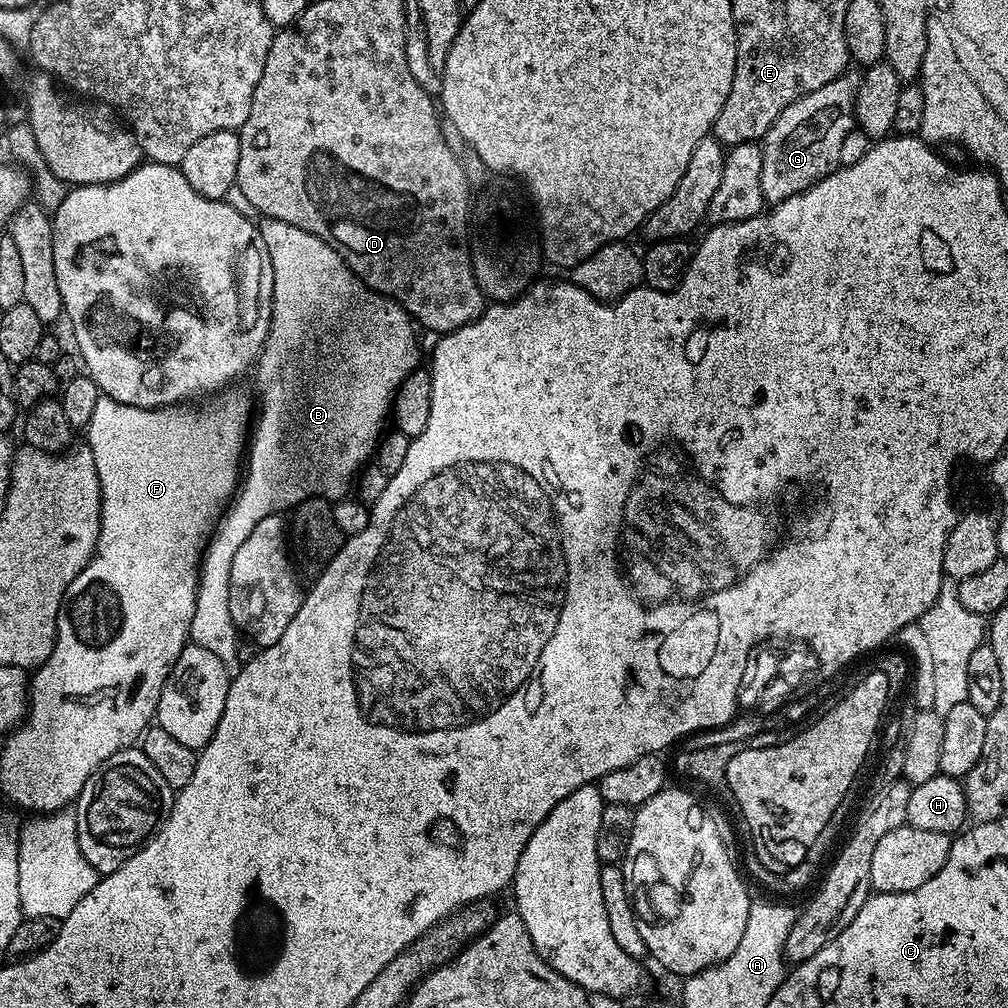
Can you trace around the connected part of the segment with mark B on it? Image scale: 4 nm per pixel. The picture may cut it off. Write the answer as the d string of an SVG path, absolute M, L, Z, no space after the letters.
M264 218L259 221L258 227L262 234L262 242L266 242L266 254L270 254L270 266L274 266L272 321L264 349L260 352L260 359L254 365L256 388L260 391L260 408L258 404L258 415L255 417L254 427L250 432L250 443L246 448L246 463L242 468L242 479L236 489L236 495L232 497L228 507L220 515L220 521L217 522L209 539L208 547L204 549L204 558L200 565L200 585L196 591L196 613L192 619L192 635L190 637L191 643L202 646L202 650L210 650L210 654L222 658L222 662L230 674L239 672L242 665L254 662L257 653L257 649L248 642L244 642L240 648L239 642L236 641L238 633L230 618L230 566L234 566L234 554L238 554L238 546L242 546L242 542L246 542L247 536L254 531L254 526L258 526L258 522L262 522L262 518L295 510L305 500L311 500L315 496L329 502L343 497L347 493L344 491L347 488L349 491L353 487L361 469L373 459L376 445L380 443L380 437L385 435L384 420L386 424L392 411L392 400L396 397L398 386L402 386L404 379L421 363L420 348L416 345L417 329L414 327L412 317L396 301L389 300L381 292L376 292L367 284L362 283L352 273L348 263L329 244L322 242L322 238L318 238L298 226L290 226L290 222L282 222L281 220Z

